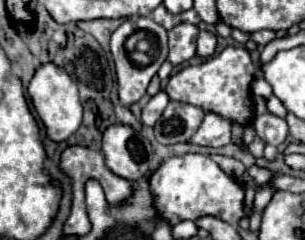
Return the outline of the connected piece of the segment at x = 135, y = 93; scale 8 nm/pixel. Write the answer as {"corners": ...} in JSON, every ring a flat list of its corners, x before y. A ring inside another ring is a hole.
{"corners":[[133,16,133,18,125,20,111,34,111,54,113,54,113,62,115,62,115,72,117,72,119,102,129,108,133,102,137,102,137,100,143,98,149,80,157,74,159,66,167,60,167,30,163,26,159,26,157,22,153,22,151,18],[135,30,153,32,155,38,159,40,159,54,157,54,157,58,149,66,135,66,129,60,129,56,127,56,127,52,123,48,123,42]]}

